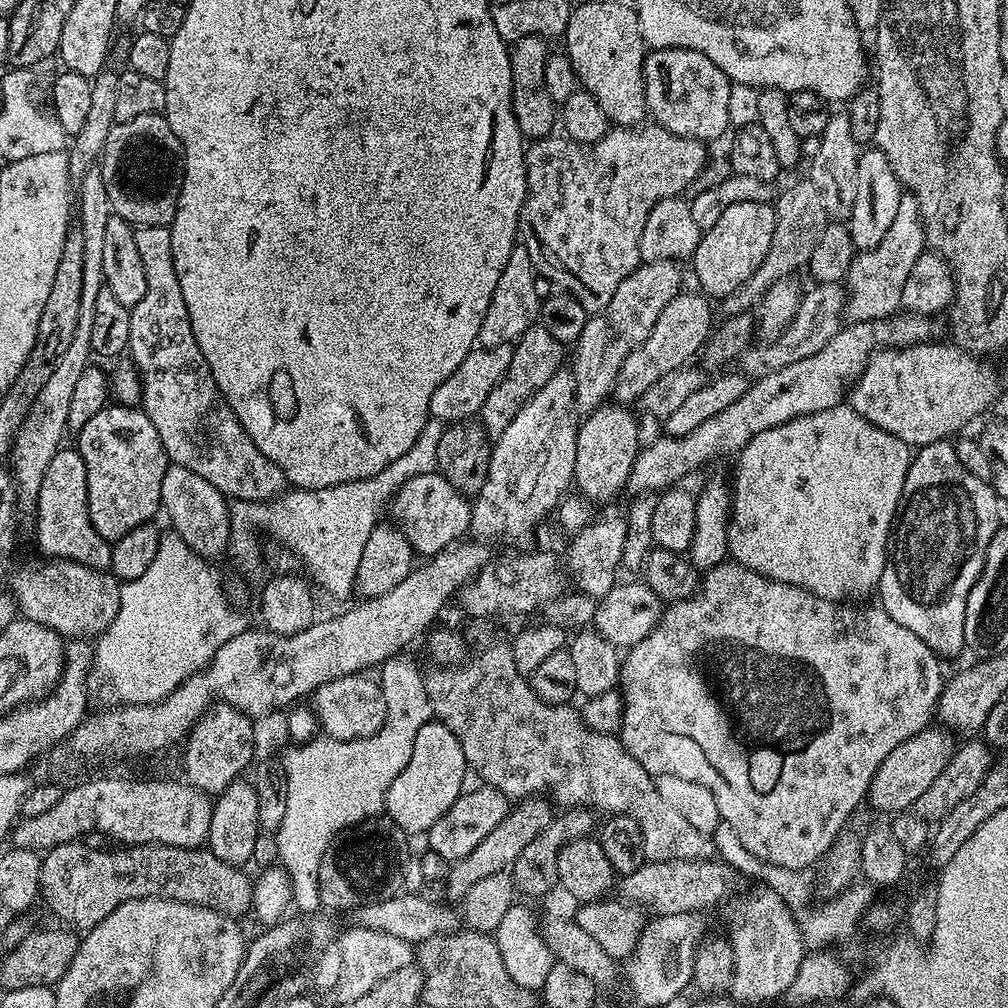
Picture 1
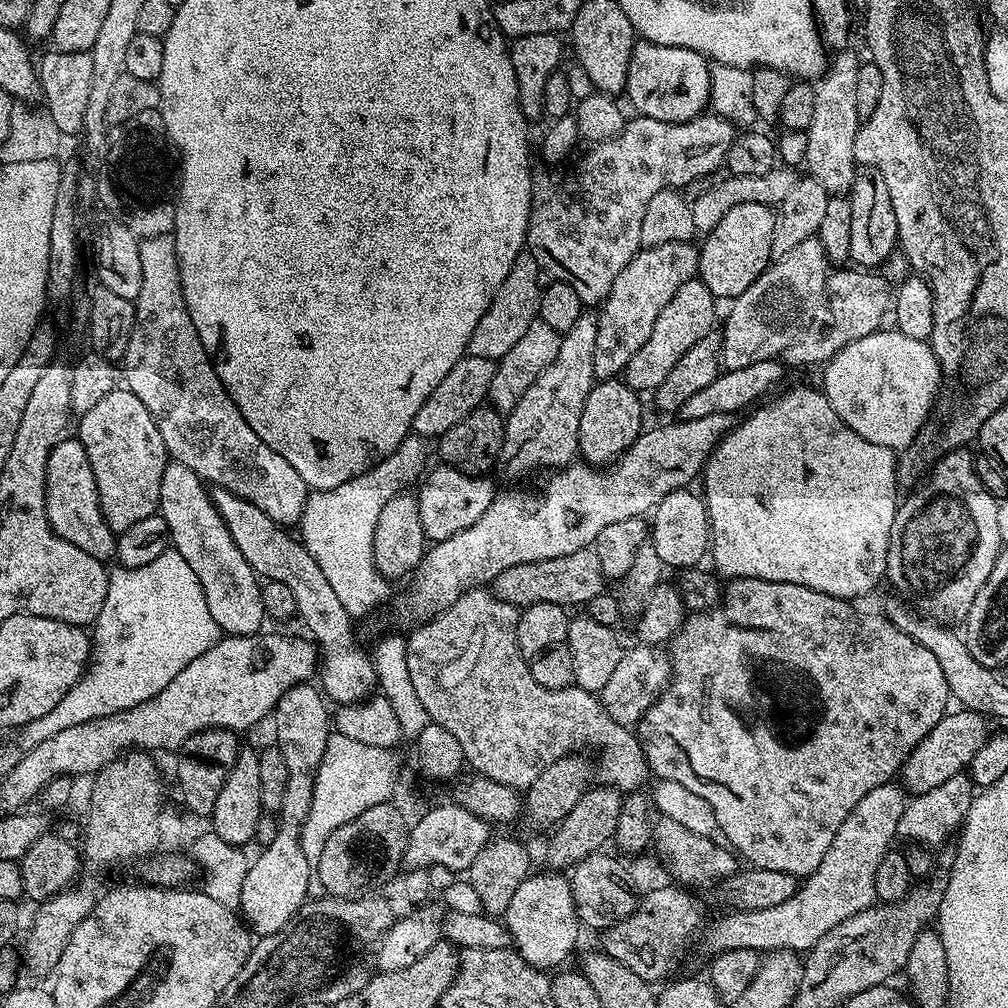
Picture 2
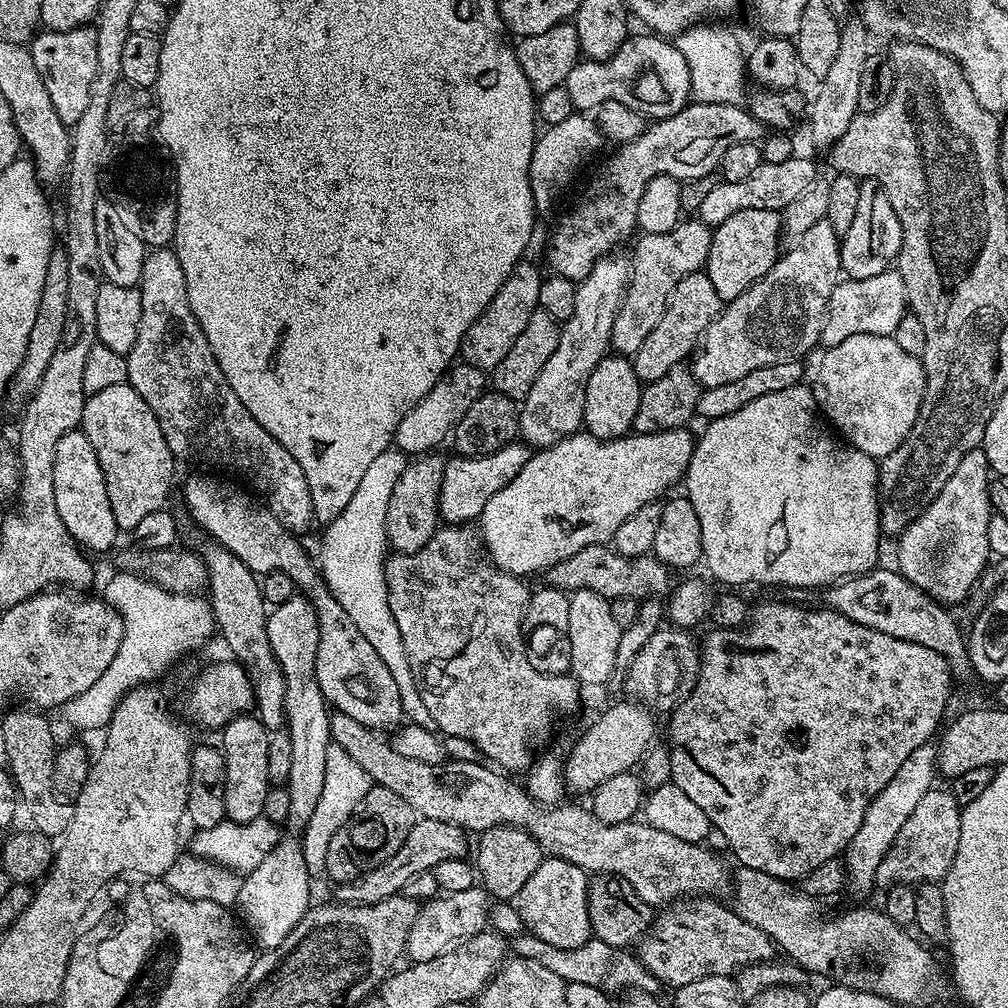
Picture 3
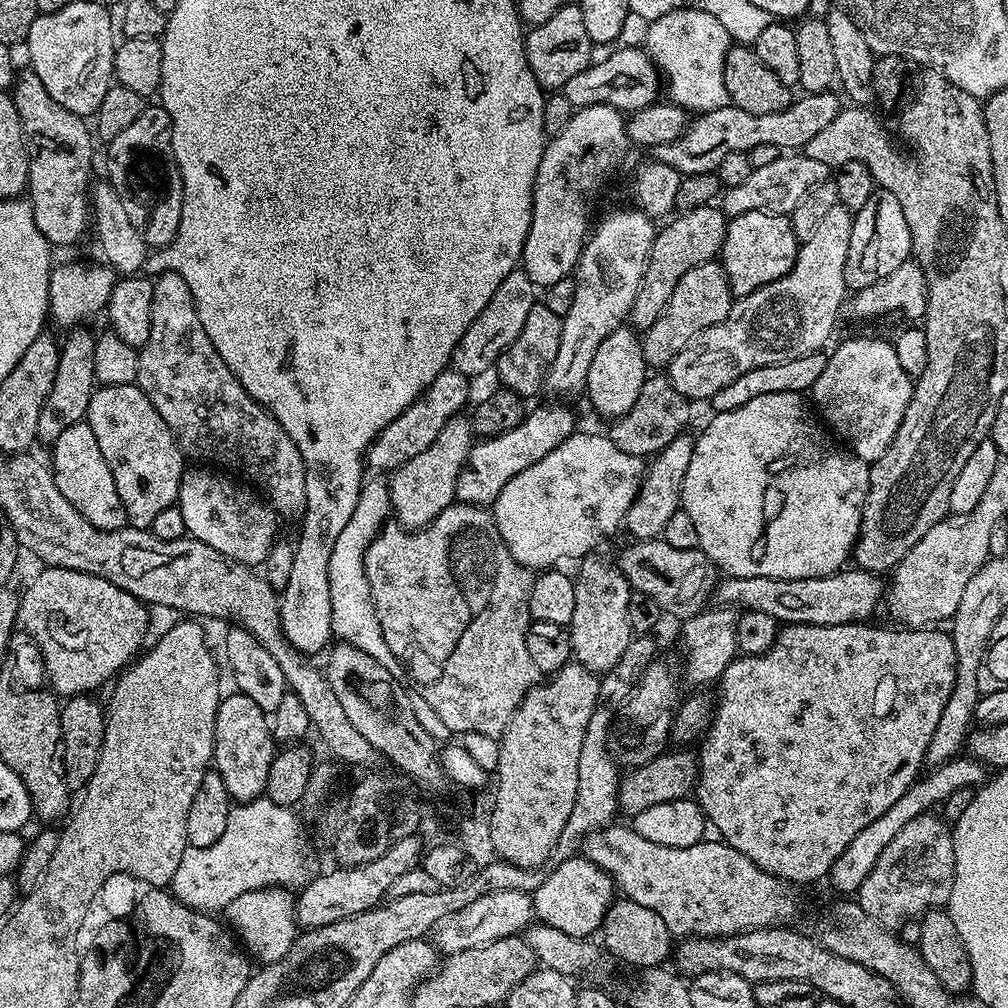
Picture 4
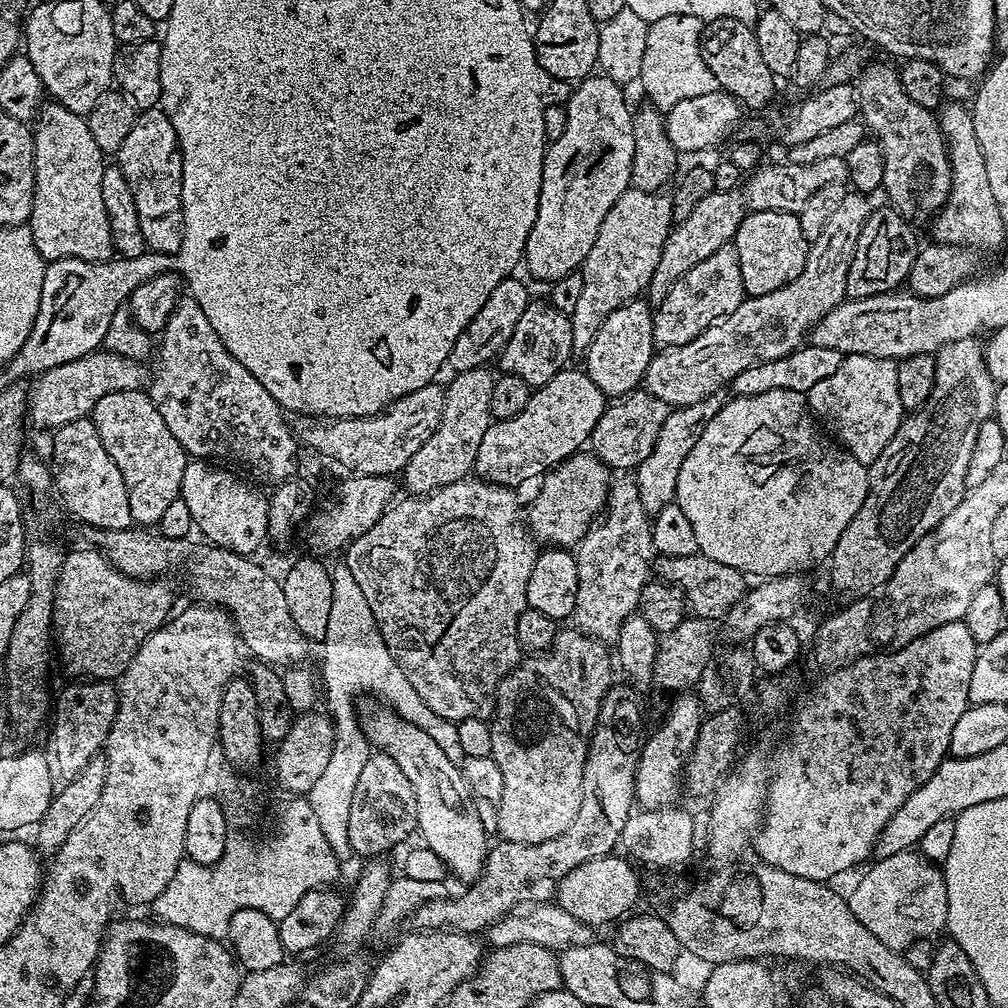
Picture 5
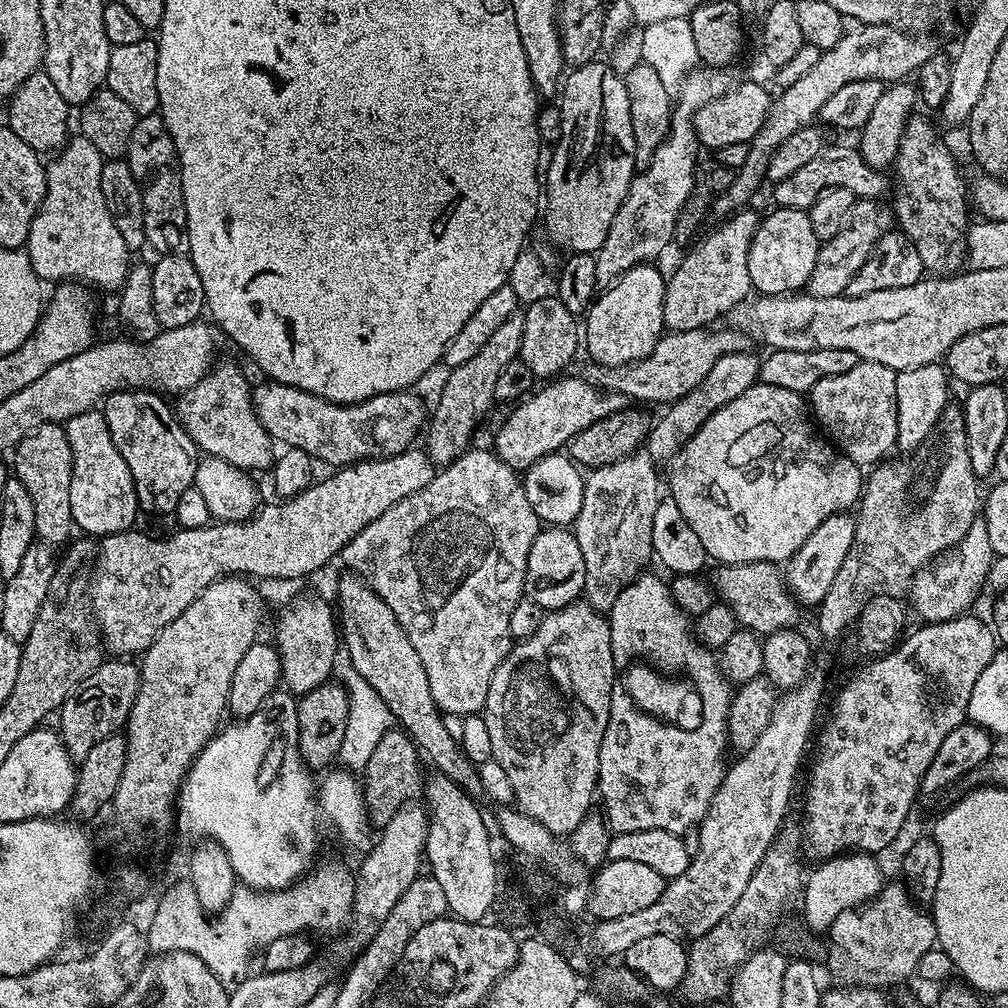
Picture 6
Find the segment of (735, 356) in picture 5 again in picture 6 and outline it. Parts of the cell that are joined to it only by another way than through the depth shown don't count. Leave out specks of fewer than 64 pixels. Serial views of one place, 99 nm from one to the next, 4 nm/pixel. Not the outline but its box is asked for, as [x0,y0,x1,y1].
[594,198,894,406]

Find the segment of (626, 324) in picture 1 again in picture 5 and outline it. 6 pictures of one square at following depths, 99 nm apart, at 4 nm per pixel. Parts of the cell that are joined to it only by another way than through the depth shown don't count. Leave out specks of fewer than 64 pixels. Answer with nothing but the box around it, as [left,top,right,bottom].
[646,191,746,305]

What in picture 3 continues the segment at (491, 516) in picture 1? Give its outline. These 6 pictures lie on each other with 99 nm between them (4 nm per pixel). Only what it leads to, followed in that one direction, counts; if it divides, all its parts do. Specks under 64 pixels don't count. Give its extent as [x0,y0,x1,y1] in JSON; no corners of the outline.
[519,254,630,449]

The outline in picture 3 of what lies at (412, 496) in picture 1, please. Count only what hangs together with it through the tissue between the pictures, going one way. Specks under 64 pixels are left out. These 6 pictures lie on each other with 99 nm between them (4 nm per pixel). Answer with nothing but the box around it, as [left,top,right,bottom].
[438,442,530,525]

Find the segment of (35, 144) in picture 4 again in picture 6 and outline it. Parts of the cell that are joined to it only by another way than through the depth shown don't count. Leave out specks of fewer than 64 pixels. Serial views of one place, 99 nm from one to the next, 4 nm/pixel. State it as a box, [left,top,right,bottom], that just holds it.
[26,134,130,290]

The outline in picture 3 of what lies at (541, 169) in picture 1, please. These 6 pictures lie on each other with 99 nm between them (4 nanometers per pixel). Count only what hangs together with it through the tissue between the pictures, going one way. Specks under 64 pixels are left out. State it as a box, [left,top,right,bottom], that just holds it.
[548,102,766,281]

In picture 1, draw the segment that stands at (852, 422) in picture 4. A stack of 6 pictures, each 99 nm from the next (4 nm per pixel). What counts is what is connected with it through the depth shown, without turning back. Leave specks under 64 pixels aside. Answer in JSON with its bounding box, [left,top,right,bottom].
[850,342,998,446]

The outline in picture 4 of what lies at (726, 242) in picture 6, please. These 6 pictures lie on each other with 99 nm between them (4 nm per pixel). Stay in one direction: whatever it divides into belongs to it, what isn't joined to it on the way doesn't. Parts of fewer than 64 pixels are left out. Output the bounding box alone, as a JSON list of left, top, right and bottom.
[640,259,734,370]

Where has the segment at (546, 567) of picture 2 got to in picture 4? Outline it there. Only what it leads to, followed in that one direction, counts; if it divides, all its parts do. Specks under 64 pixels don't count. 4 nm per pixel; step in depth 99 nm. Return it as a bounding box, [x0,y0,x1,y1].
[618,540,718,622]

